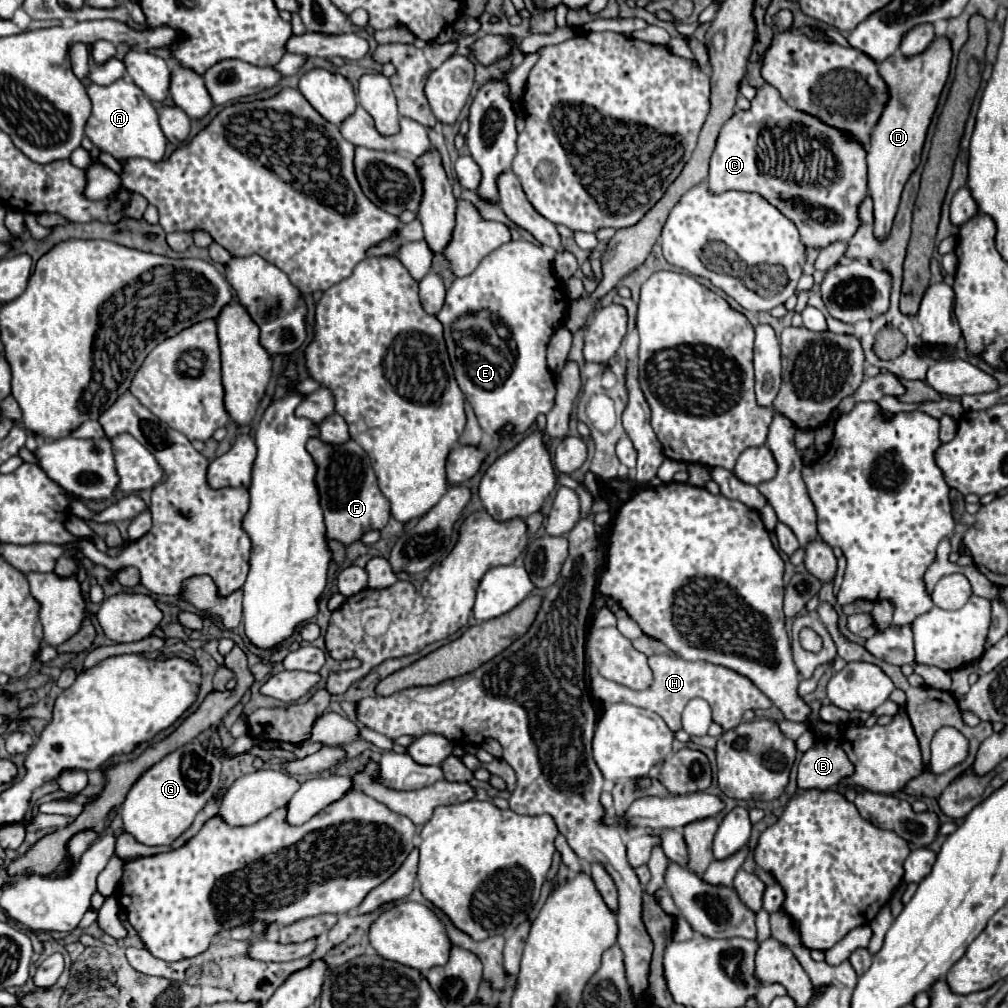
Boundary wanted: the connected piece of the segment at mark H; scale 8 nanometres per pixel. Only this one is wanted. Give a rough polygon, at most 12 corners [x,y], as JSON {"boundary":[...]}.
{"boundary":[[651,655],[654,680],[633,691],[595,675],[607,703],[655,711],[673,732],[693,697],[737,727],[771,701],[747,677],[707,661]]}

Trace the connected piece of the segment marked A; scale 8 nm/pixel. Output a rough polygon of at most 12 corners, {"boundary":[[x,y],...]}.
{"boundary":[[129,79],[91,83],[85,135],[125,163],[163,161],[167,139]]}

